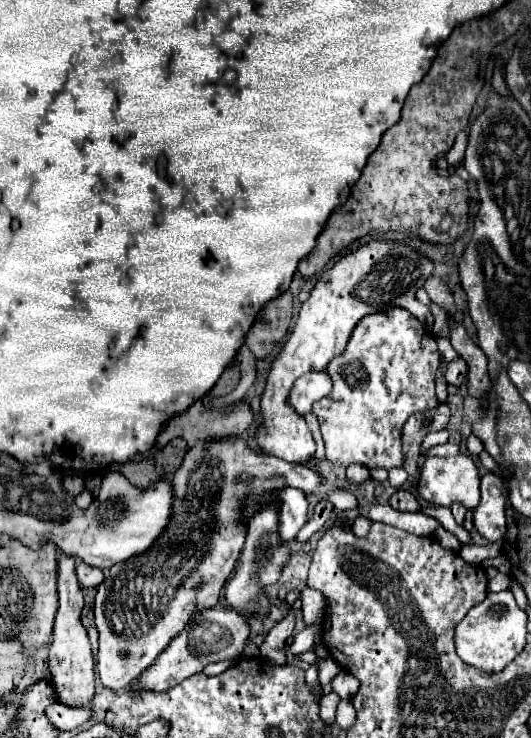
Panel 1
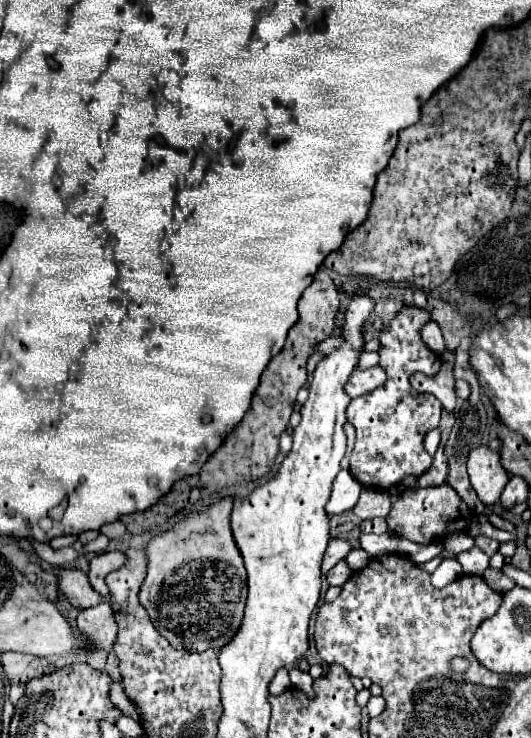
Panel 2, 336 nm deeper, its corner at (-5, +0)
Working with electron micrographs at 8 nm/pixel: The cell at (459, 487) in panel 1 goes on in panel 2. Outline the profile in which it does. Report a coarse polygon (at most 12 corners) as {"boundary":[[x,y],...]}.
{"boundary":[[475,448],[467,460],[483,504],[499,502],[509,482],[497,450]]}

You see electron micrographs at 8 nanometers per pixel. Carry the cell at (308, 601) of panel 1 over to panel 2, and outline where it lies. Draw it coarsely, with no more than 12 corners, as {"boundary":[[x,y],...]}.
{"boundary":[[345,560],[337,562],[327,574],[331,586],[349,580],[351,568]]}

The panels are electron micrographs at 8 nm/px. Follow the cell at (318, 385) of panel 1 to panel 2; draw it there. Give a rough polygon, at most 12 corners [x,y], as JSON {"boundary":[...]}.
{"boundary":[[381,366],[355,370],[347,394],[357,398],[383,386],[387,374]]}

